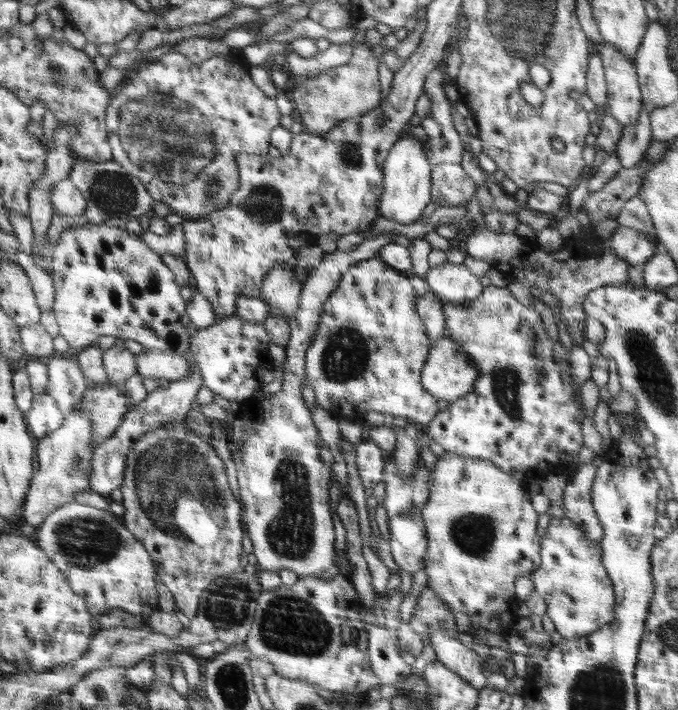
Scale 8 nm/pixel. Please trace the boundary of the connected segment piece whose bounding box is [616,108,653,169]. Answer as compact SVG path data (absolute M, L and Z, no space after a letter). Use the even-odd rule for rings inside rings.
M642 108L636 125L623 130L617 145L616 154L622 169L632 168L641 162L652 141L649 113Z

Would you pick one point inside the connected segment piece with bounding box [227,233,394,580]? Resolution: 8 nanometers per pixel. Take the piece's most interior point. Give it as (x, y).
(283, 485)

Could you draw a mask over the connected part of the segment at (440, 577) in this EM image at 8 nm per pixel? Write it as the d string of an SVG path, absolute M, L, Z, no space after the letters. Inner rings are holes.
M446 452L430 473L429 485L429 497L422 509L428 539L424 568L428 586L436 591L436 598L442 604L450 607L460 634L475 637L481 627L507 637L516 631L520 618L514 582L520 576L530 575L541 564L541 536L536 531L539 514L532 506L524 482L508 476L489 460Z

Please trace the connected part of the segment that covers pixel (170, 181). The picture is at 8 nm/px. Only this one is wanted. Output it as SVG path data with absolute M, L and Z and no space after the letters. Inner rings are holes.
M230 51L229 58L218 57L214 55L199 64L192 63L185 55L180 52L170 52L158 57L149 64L136 65L131 73L127 76L121 88L113 94L109 106L108 115L105 117L105 124L109 130L109 144L112 146L113 160L118 162L128 172L128 174L138 178L138 181L144 186L146 192L150 194L156 202L163 202L168 205L171 213L176 213L184 220L194 220L212 212L226 207L230 203L230 197L238 191L238 164L236 158L238 154L246 155L267 155L271 145L270 133L274 128L279 126L281 118L279 108L274 100L268 98L263 90L260 90L252 82L249 68L250 63L244 56L232 54ZM219 175L222 179L222 189L216 195L208 195L208 185L215 180L214 176Z

